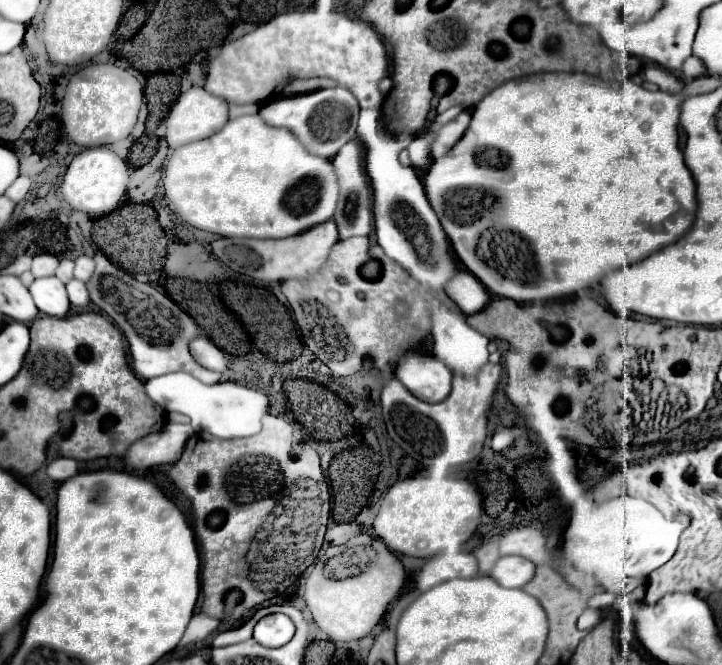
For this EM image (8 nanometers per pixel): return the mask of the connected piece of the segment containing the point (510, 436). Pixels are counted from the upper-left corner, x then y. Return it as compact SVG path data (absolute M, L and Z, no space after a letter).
M498 427L492 437L492 449L494 451L506 451L514 443L514 429L512 427Z

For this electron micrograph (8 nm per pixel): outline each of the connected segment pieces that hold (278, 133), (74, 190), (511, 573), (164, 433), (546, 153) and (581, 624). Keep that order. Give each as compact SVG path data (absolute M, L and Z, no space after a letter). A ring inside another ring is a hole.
M244 115L230 119L222 131L208 139L174 149L164 171L164 191L172 211L192 227L222 237L282 239L332 219L338 199L338 181L332 163L310 155L288 129L268 127L258 115Z
M90 147L80 151L72 163L66 169L66 175L62 179L62 197L64 201L84 213L108 213L112 211L120 197L126 193L126 183L128 183L128 165L122 161L114 151L108 147Z
M500 557L490 577L502 587L522 587L534 577L534 563L524 557Z
M168 423L158 433L150 433L132 443L122 457L128 471L146 471L156 465L176 463L194 429L186 423Z
M534 73L520 79L510 79L504 85L492 89L472 111L472 121L462 135L462 139L446 153L432 161L428 169L428 177L424 177L424 193L436 211L452 247L464 267L480 279L488 291L518 301L546 301L560 299L566 295L574 295L586 287L596 285L608 271L616 271L622 265L638 263L646 259L654 251L678 241L694 221L696 209L696 185L694 179L684 165L684 157L678 149L678 117L680 117L680 95L670 95L664 91L646 91L640 85L624 83L620 89L604 87L590 83L584 73ZM496 151L494 159L486 157L486 153Z
M586 609L586 613L582 613L580 621L578 621L578 629L586 631L590 627L594 627L598 623L598 613L594 609Z

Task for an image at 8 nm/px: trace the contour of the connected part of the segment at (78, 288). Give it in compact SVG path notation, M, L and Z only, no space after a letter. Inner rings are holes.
M72 279L66 283L66 291L68 291L68 299L72 305L76 307L86 307L90 297L88 297L88 291L86 291L86 285L78 279Z

